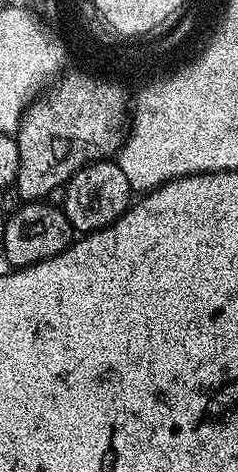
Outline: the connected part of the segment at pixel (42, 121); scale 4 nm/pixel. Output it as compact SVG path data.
M67 78L57 95L51 95L48 104L35 106L33 103L22 113L22 119L16 131L18 147L20 148L20 172L16 183L19 199L22 202L36 202L49 199L52 188L66 186L69 179L86 163L98 159L109 159L117 155L122 143L128 137L128 131L122 126L125 98L114 86L102 86L91 82L89 78Z

